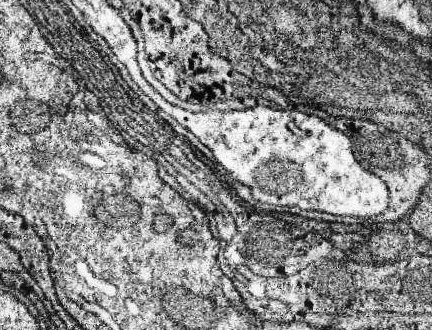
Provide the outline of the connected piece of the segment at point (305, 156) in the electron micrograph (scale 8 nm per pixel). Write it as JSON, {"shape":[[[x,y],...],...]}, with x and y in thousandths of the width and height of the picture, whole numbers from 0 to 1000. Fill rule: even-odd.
{"shape":[[[363,276],[350,288],[350,306],[410,361],[424,385],[433,385],[470,439],[479,439],[498,482],[525,512],[525,524],[572,561],[600,615],[674,621],[715,639],[845,664],[868,658],[896,633],[900,579],[891,548],[831,500],[813,458],[813,427],[799,403],[780,397],[729,348],[627,324],[442,342],[396,318]],[[618,482],[664,482],[655,500],[692,530],[692,567],[683,567],[683,579],[664,579],[664,591],[618,591],[618,579],[600,579],[600,567],[590,567],[590,506],[604,506],[618,494]]]}

